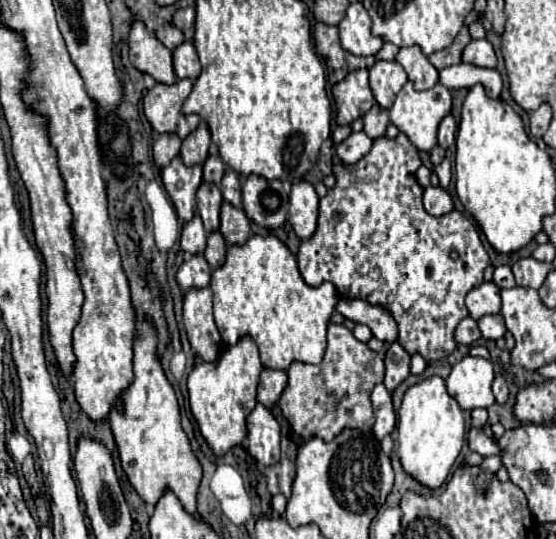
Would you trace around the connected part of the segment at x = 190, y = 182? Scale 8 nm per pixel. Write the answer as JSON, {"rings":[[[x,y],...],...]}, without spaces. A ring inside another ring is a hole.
{"rings":[[[175,157],[167,167],[161,169],[161,181],[171,197],[175,211],[181,221],[191,221],[195,215],[195,193],[201,185],[201,165],[187,167],[181,157]]]}

